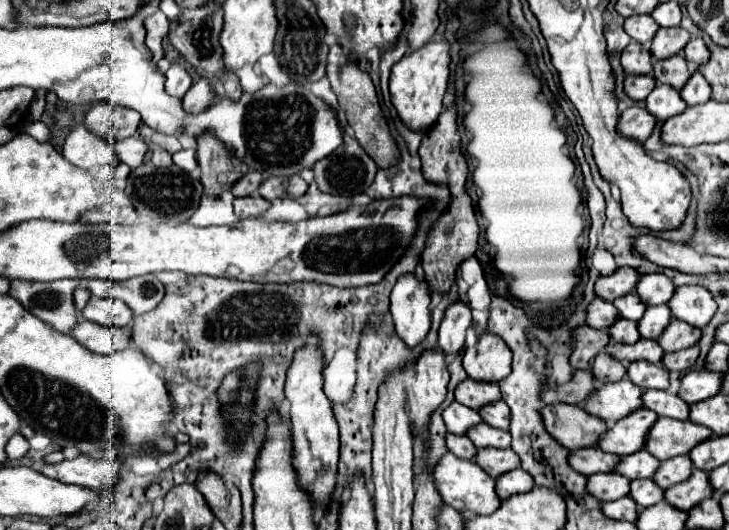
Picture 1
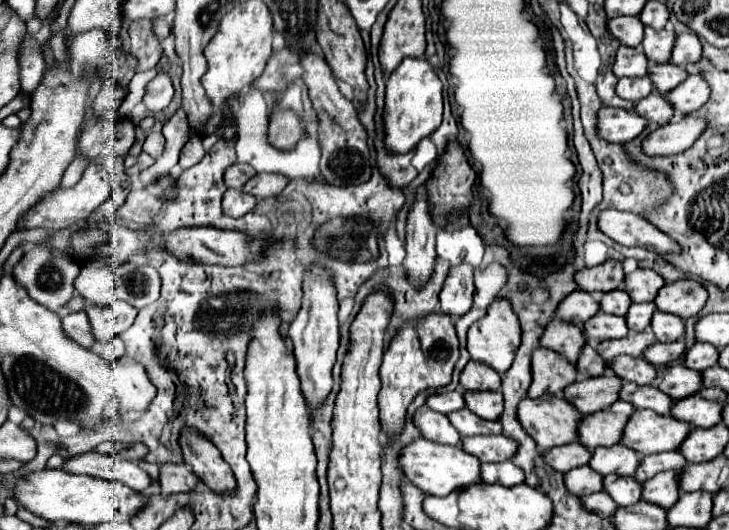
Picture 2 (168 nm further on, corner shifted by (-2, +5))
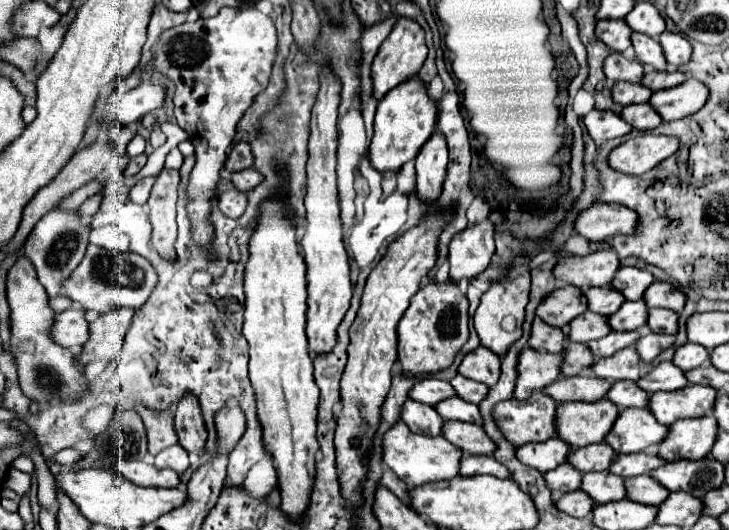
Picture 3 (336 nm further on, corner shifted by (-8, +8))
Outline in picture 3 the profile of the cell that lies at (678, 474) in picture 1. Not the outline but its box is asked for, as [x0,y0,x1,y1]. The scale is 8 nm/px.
[609,453,665,477]

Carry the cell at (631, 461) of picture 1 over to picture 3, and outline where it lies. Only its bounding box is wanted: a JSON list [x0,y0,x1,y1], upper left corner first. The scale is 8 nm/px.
[567,443,617,473]

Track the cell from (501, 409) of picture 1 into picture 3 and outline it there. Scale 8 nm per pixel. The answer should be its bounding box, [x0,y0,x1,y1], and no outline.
[451,375,489,405]

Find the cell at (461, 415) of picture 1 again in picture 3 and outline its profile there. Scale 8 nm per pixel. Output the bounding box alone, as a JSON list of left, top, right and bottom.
[409,377,457,405]

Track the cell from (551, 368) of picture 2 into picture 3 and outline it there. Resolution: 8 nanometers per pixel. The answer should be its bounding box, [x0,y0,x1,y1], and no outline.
[513,347,563,401]

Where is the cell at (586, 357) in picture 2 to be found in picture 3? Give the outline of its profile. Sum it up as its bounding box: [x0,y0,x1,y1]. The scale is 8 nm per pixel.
[561,343,595,377]

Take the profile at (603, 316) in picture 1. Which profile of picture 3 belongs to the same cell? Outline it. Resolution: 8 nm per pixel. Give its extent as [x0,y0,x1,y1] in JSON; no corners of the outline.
[537,285,587,327]

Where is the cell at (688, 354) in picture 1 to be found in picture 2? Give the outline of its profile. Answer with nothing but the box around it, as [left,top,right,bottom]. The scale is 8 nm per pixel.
[643,340,685,366]

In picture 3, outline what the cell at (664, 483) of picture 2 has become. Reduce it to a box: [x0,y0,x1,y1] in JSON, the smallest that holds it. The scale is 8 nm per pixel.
[625,475,669,505]

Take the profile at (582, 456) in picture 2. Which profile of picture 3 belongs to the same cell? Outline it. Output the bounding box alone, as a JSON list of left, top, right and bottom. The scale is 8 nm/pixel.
[517,437,573,471]

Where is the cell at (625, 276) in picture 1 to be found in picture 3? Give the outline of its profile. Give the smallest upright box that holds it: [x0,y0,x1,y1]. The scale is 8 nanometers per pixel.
[553,251,621,289]

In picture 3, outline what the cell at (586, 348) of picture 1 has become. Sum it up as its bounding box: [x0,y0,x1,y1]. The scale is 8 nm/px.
[529,319,567,353]

